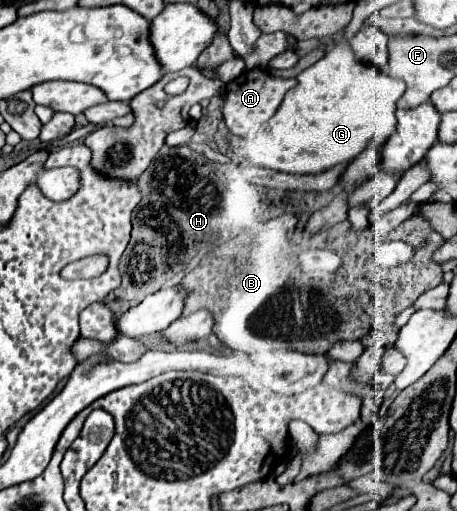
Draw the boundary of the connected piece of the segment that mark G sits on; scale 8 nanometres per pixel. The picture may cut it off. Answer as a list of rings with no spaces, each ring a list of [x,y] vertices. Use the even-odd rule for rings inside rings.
[[[353,19],[351,25],[347,25],[347,29],[345,29],[343,41],[339,41],[331,51],[327,51],[323,59],[319,59],[317,63],[313,63],[311,67],[307,67],[305,71],[301,71],[297,75],[297,85],[287,91],[277,113],[267,123],[269,131],[261,135],[259,145],[255,145],[255,149],[253,149],[253,145],[249,147],[249,143],[243,143],[241,155],[251,165],[259,165],[259,167],[275,169],[275,171],[285,171],[285,173],[295,173],[295,175],[321,173],[321,171],[327,171],[343,161],[353,161],[367,147],[367,143],[373,139],[377,129],[384,131],[386,141],[395,132],[396,103],[401,97],[401,93],[405,91],[405,83],[389,77],[387,73],[383,73],[375,65],[365,65],[355,59],[351,45],[349,45],[349,39],[357,33],[359,25],[361,23],[357,23]]]

